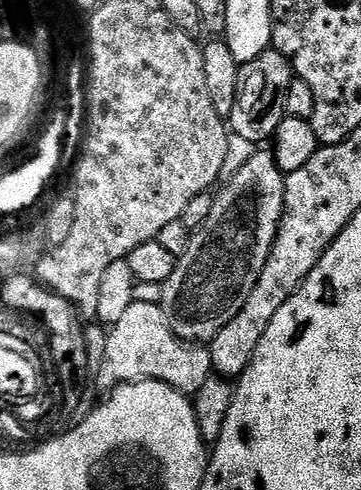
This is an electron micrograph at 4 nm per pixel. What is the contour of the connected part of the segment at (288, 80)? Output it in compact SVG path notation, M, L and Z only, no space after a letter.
M273 49L269 51L265 51L264 53L260 53L260 57L255 57L252 61L248 61L247 63L241 64L238 68L238 80L236 81L236 105L232 105L232 113L228 116L228 127L231 132L235 136L239 135L240 138L243 139L246 143L258 143L254 145L262 145L265 141L273 140L274 134L276 133L276 129L280 125L280 121L284 118L287 118L287 113L285 109L285 102L288 100L288 89L289 86L292 85L294 79L296 78L294 70L292 69L292 65L288 61L288 57L284 57L279 53L279 51L275 51Z

